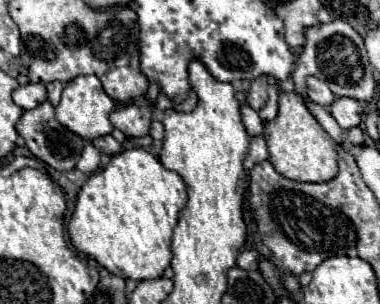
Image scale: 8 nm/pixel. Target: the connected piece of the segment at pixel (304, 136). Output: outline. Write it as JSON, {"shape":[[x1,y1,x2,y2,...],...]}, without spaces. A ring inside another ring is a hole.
{"shape":[[297,92,279,94,277,118,265,124,269,160,279,174,297,182,327,182,337,176,337,150,333,138,319,126]]}

